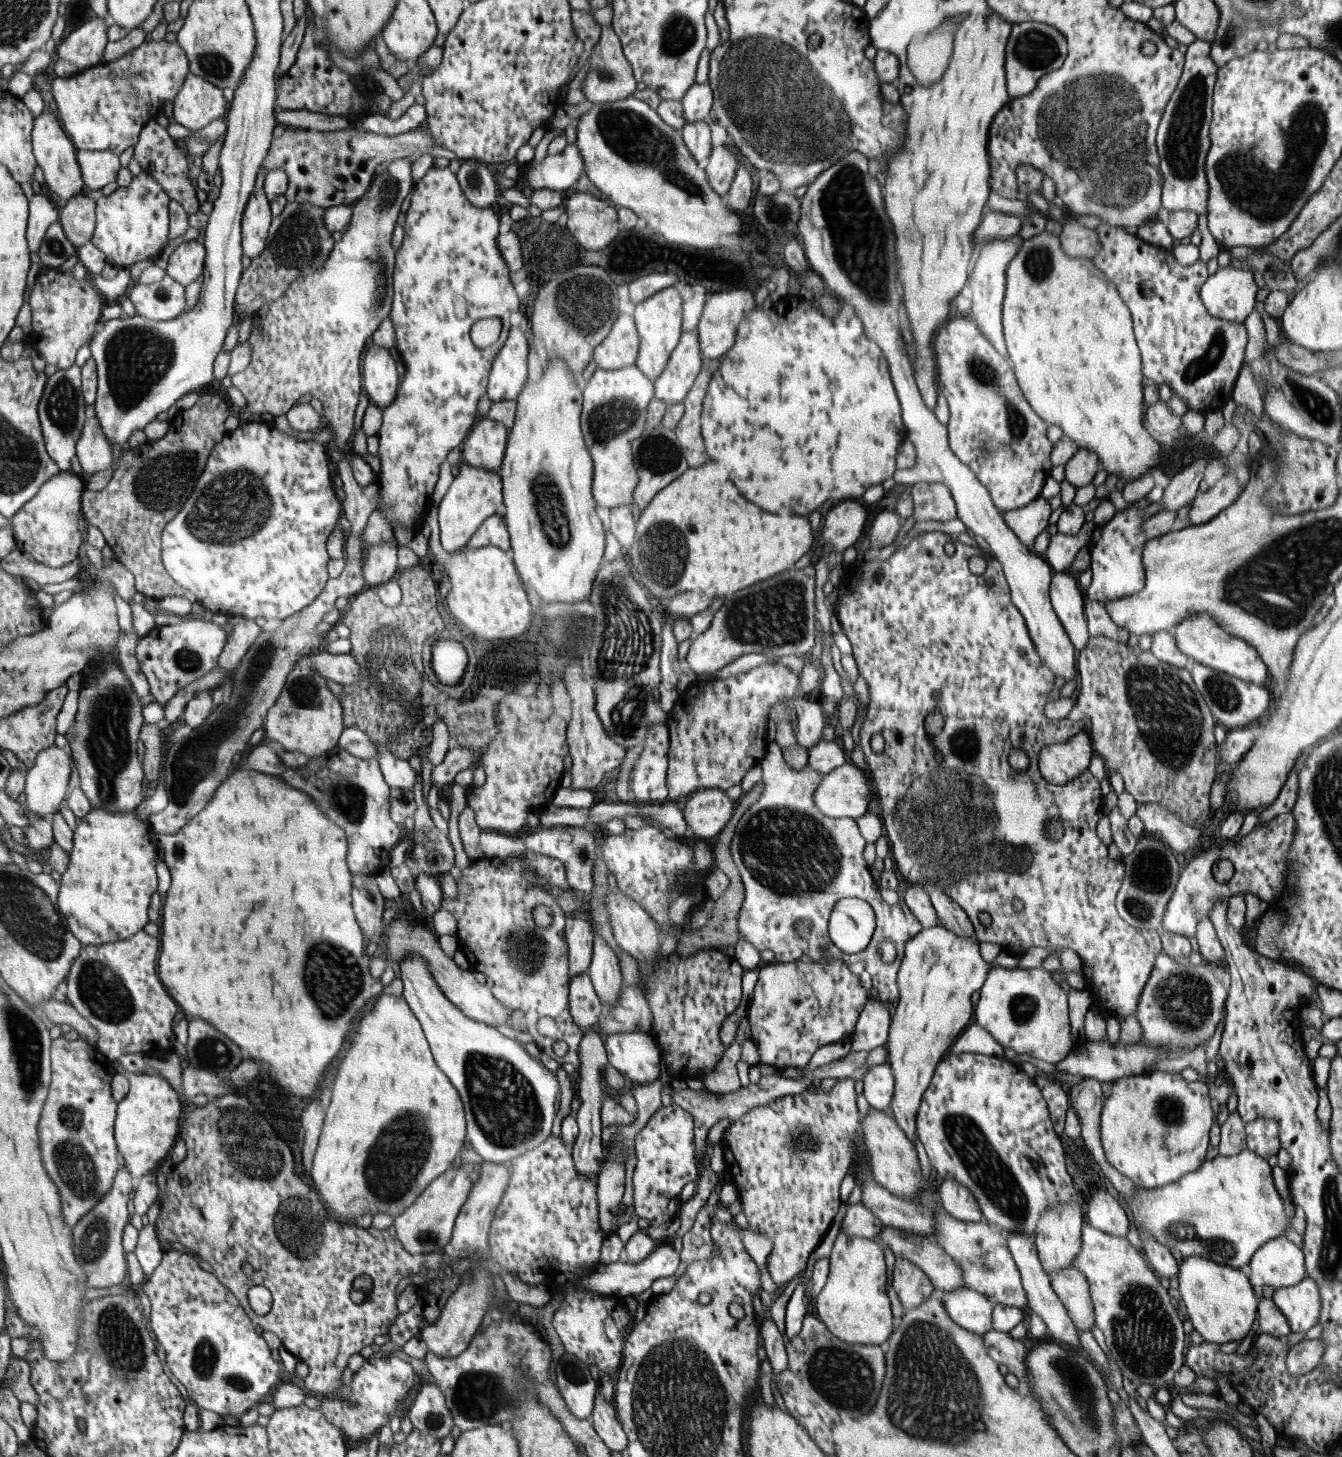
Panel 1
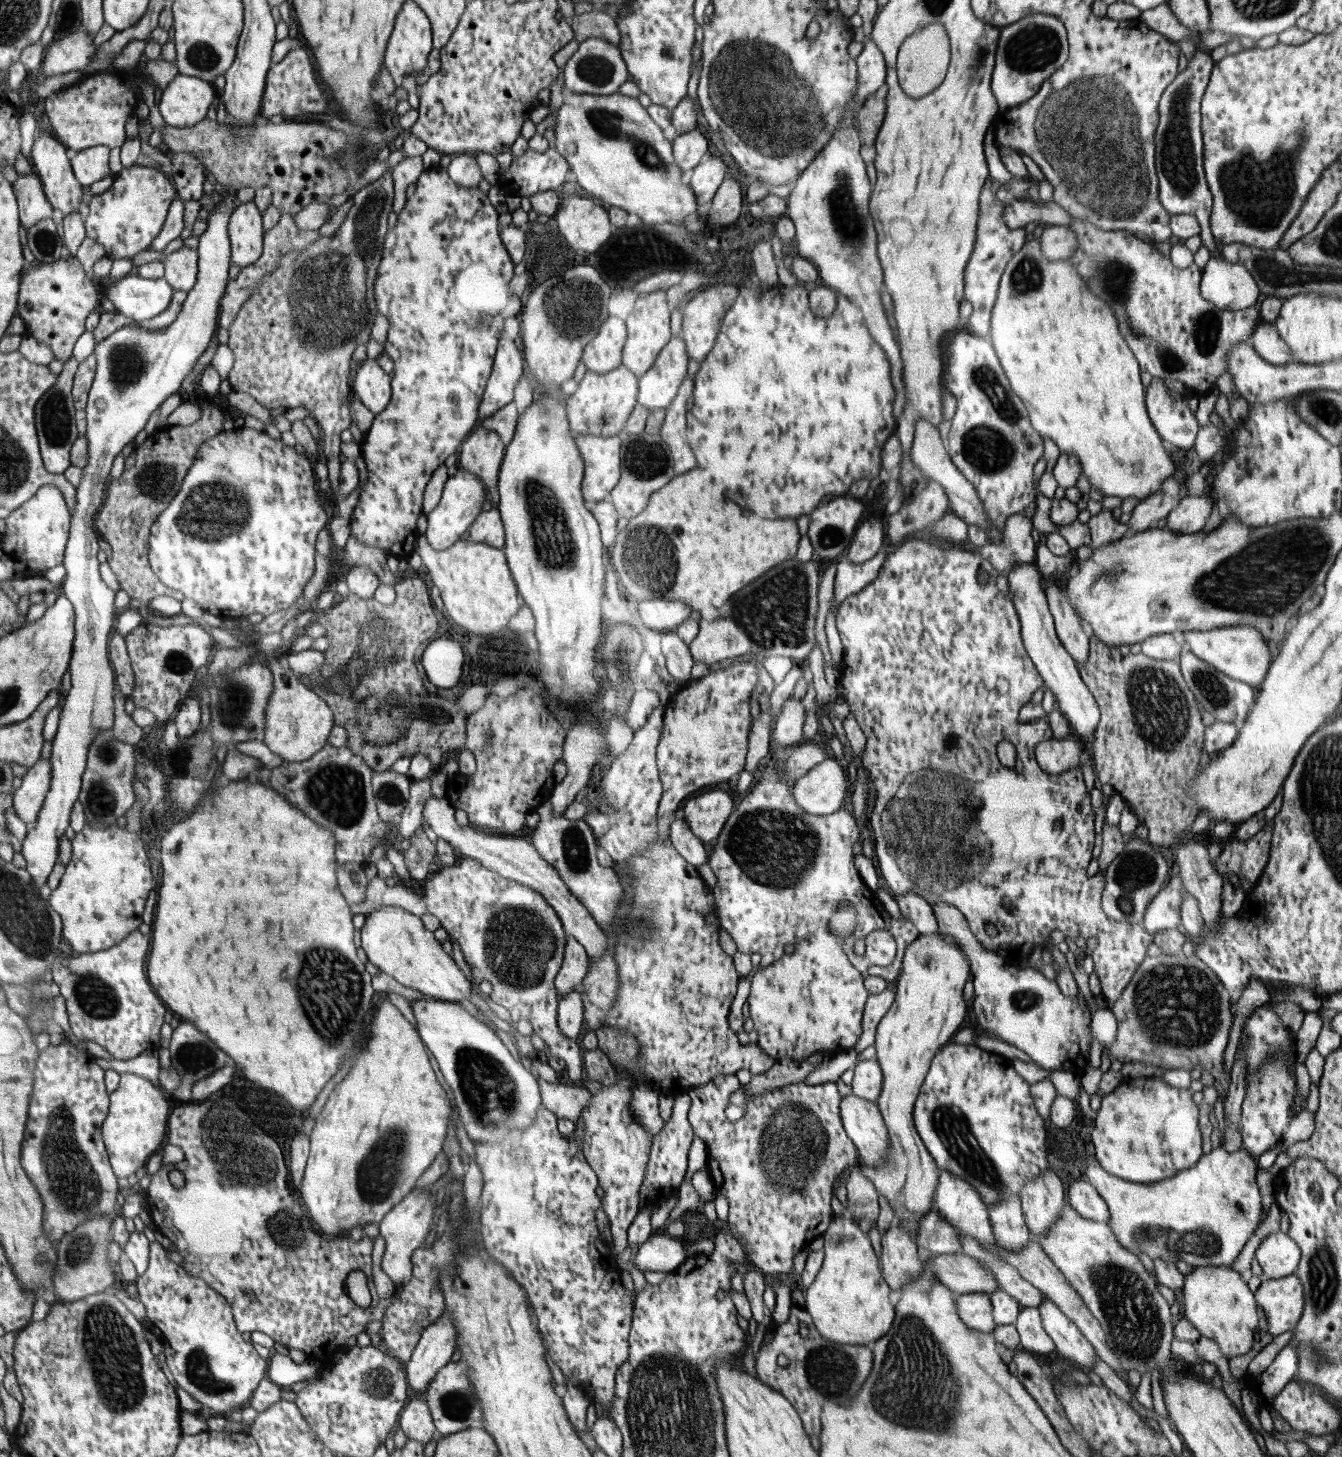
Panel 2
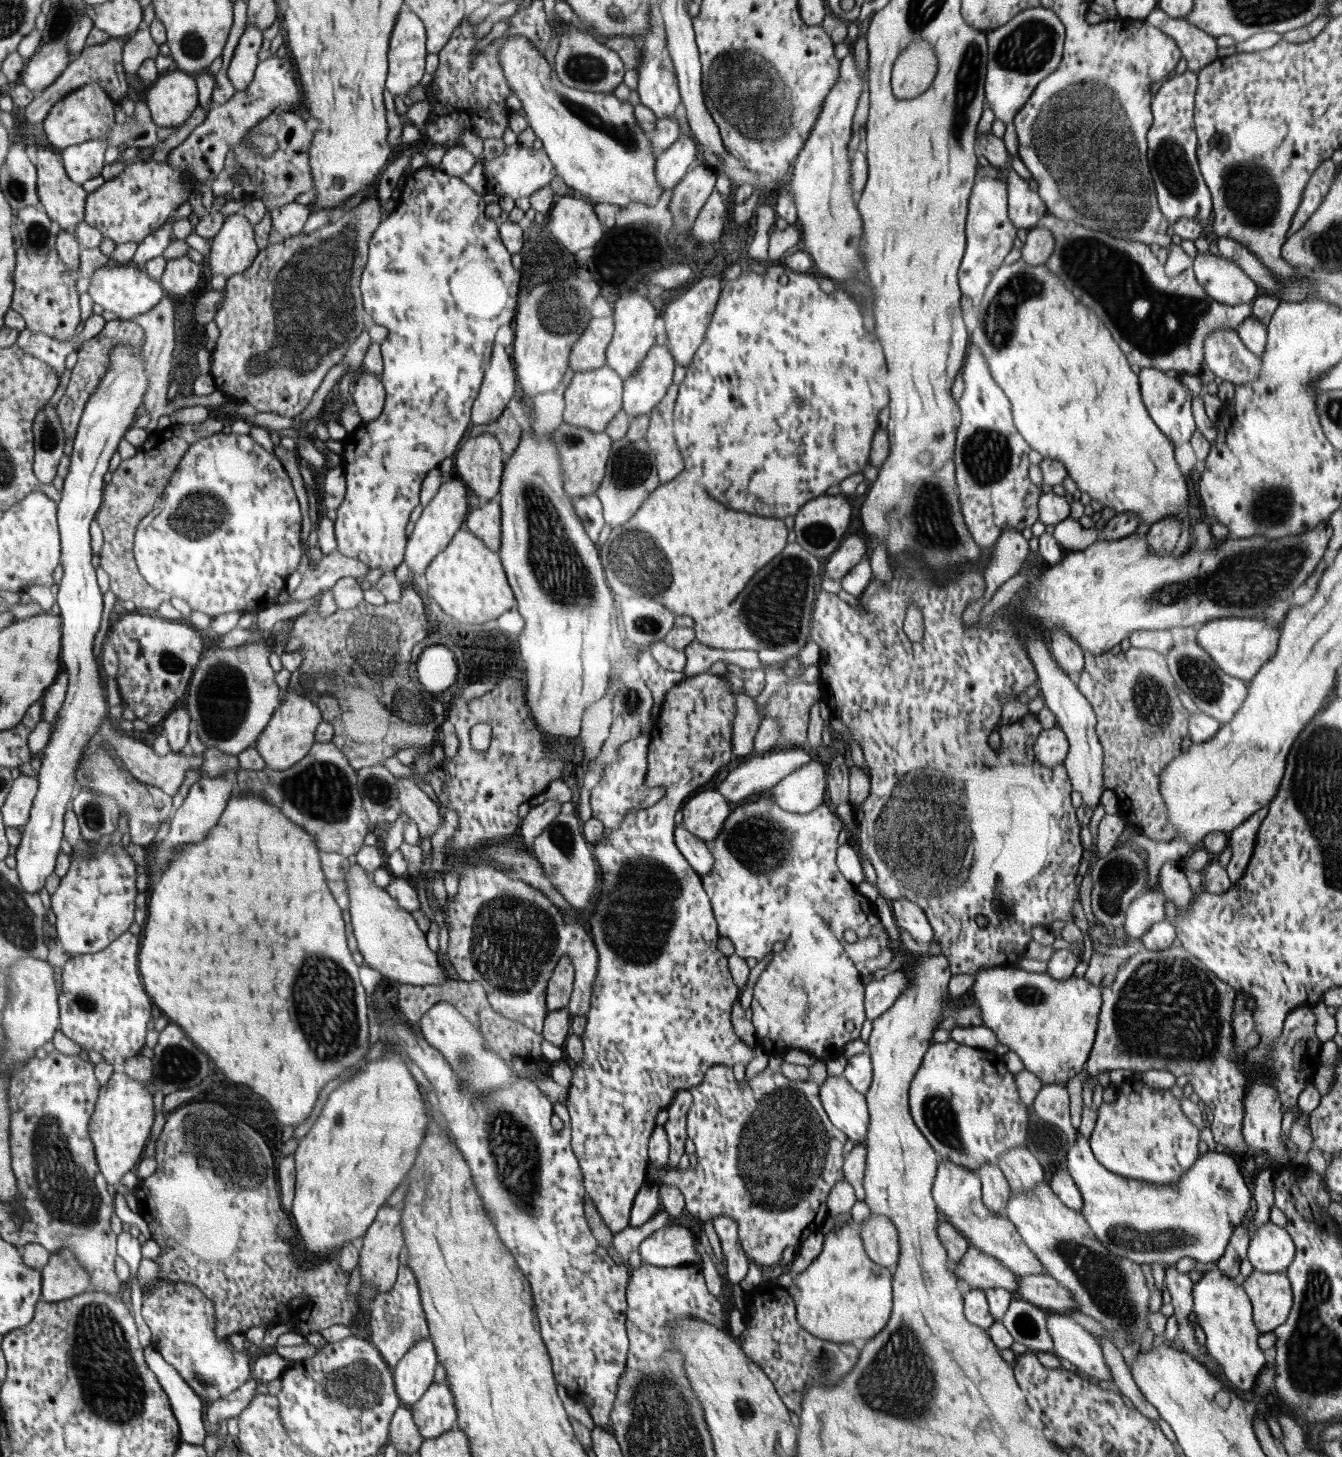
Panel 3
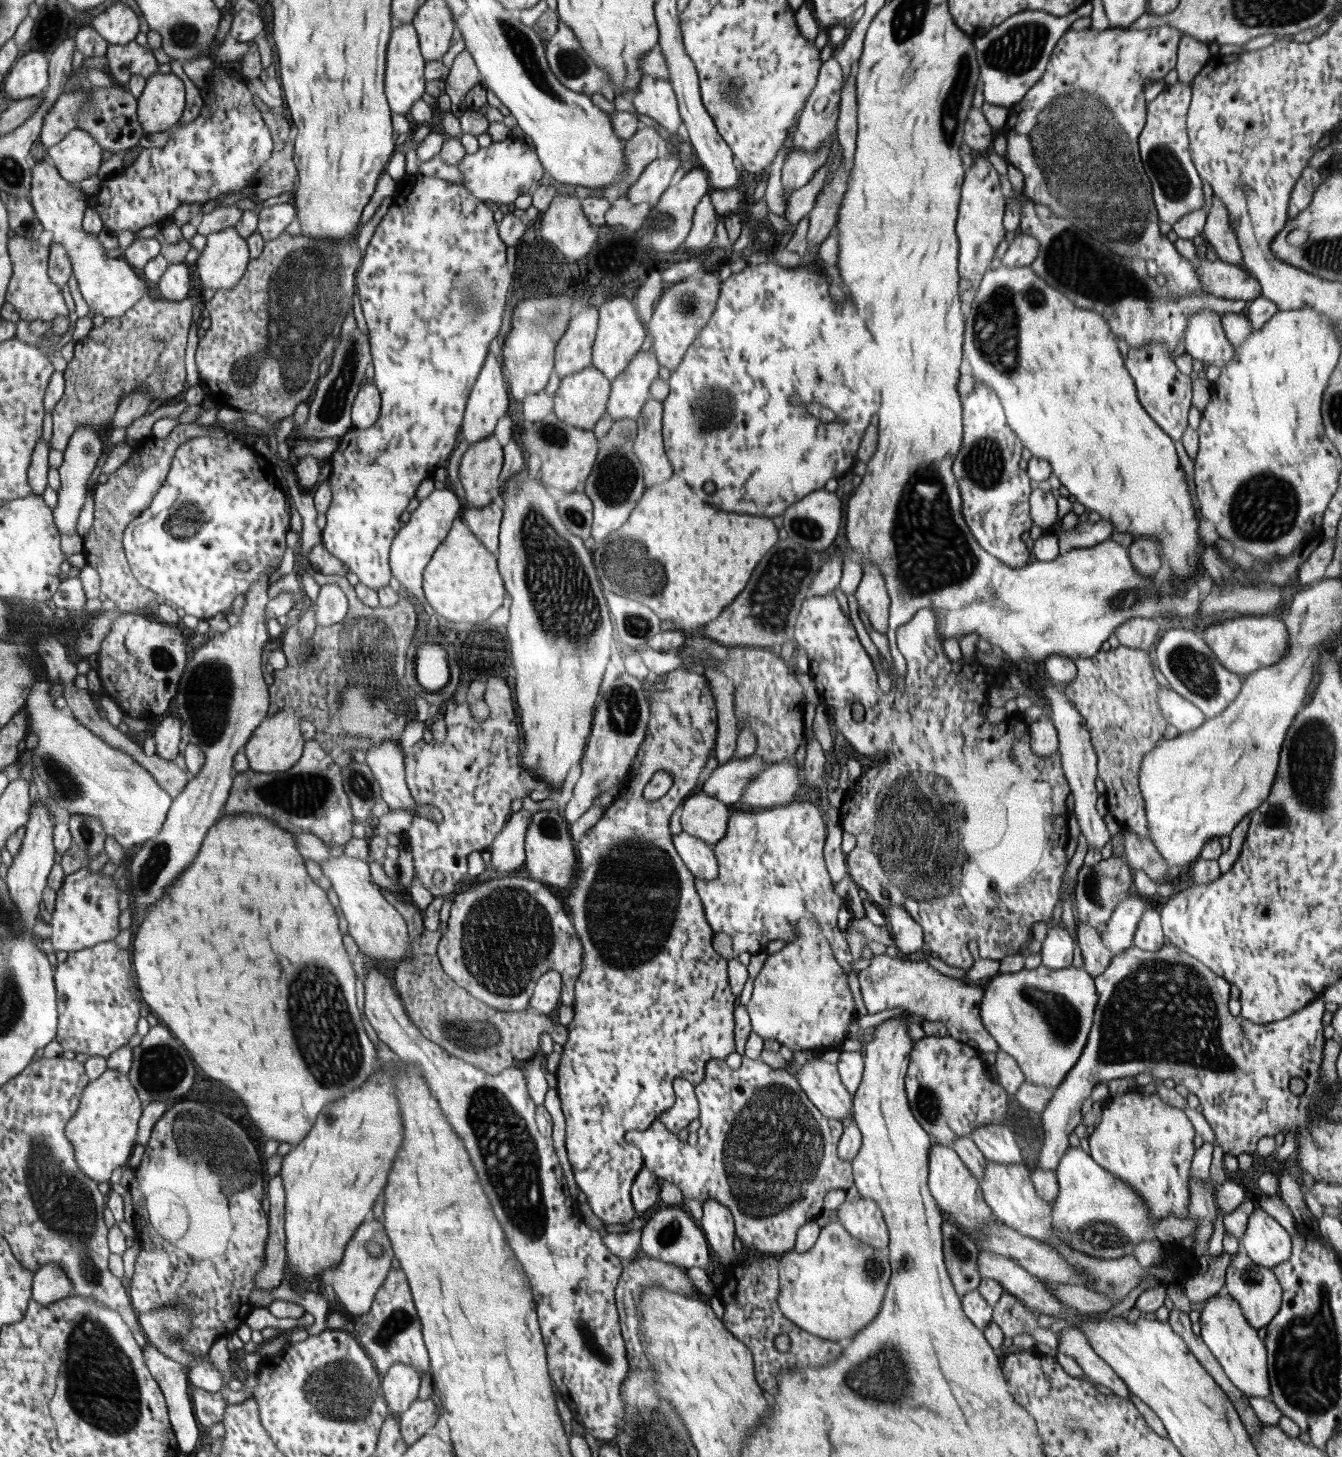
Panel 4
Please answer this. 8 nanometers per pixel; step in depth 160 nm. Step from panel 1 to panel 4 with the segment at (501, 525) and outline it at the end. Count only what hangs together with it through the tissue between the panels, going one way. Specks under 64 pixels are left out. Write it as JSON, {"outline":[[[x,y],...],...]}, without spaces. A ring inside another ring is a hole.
{"outline":[[[502,497],[486,507],[468,507],[464,512],[464,521],[479,540],[496,555],[499,551],[499,530],[502,518]]]}

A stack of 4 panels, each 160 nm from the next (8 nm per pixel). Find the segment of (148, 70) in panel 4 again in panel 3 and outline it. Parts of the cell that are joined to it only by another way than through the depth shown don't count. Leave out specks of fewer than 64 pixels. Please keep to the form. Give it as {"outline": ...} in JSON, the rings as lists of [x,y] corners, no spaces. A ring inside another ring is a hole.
{"outline":[[[150,29],[137,30],[124,45],[123,69],[126,73],[136,73],[144,60],[159,55],[159,44],[152,38]]]}

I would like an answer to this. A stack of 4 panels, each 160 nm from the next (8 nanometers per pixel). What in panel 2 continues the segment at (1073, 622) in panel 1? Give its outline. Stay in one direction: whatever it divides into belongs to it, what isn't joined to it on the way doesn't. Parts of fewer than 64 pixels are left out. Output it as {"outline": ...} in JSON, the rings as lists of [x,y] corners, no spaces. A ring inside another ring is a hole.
{"outline":[[[1056,584],[1045,589],[1045,595],[1055,622],[1055,631],[1076,664],[1083,663],[1089,657],[1090,634],[1080,615],[1070,604],[1067,594]]]}

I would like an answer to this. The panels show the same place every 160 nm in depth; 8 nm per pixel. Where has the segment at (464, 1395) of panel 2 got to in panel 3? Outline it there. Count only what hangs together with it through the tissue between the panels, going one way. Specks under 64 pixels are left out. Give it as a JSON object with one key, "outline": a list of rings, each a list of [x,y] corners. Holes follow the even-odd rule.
{"outline":[[[448,1379],[432,1383],[419,1403],[410,1407],[424,1439],[435,1439],[454,1428],[457,1421],[455,1397]]]}

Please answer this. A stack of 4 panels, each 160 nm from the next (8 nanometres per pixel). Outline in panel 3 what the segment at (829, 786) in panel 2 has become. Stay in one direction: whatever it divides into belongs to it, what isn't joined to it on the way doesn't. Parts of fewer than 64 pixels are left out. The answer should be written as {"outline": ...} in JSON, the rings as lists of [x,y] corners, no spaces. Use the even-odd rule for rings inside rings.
{"outline":[[[810,761],[798,767],[770,789],[770,798],[781,810],[808,814],[824,805],[827,767],[820,761]]]}

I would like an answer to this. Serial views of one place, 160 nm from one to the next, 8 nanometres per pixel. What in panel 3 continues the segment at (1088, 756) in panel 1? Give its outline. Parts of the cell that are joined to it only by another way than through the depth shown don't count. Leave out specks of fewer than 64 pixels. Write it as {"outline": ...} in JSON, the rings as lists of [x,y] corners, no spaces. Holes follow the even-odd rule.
{"outline":[[[1058,726],[1052,729],[1043,729],[1033,746],[1036,760],[1052,768],[1063,764],[1069,751],[1069,742],[1064,731]]]}

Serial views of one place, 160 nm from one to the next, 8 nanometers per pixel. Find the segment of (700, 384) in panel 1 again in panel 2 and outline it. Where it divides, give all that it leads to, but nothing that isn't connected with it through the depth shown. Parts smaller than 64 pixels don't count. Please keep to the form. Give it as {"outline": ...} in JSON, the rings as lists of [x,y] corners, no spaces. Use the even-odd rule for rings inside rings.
{"outline":[[[684,378],[674,402],[666,408],[664,422],[660,427],[660,438],[668,446],[675,474],[681,475],[697,466],[695,454],[690,450],[686,438],[686,413],[693,402],[694,378]]]}

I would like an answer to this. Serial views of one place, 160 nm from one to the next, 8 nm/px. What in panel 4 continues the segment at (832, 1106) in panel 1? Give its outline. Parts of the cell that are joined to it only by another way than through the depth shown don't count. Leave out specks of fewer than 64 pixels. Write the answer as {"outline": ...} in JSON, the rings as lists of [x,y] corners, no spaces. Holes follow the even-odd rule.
{"outline":[[[743,1054],[742,1065],[736,1069],[731,1069],[725,1060],[710,1060],[705,1066],[704,1078],[695,1085],[694,1090],[699,1100],[698,1120],[700,1120],[700,1128],[697,1131],[697,1144],[689,1144],[684,1140],[680,1140],[679,1134],[672,1132],[666,1124],[659,1121],[652,1123],[650,1128],[643,1131],[628,1131],[626,1139],[642,1150],[643,1166],[650,1170],[652,1174],[655,1174],[661,1182],[666,1181],[675,1184],[681,1190],[683,1198],[694,1198],[694,1200],[701,1203],[712,1199],[728,1208],[735,1220],[735,1236],[740,1238],[745,1253],[782,1256],[783,1253],[794,1250],[798,1229],[807,1222],[818,1219],[823,1210],[824,1197],[828,1194],[828,1191],[834,1189],[846,1190],[854,1184],[850,1160],[842,1160],[837,1153],[838,1141],[843,1135],[842,1121],[824,1116],[814,1106],[802,1090],[800,1083],[794,1076],[794,1071],[772,1068],[760,1059],[750,1060]]]}

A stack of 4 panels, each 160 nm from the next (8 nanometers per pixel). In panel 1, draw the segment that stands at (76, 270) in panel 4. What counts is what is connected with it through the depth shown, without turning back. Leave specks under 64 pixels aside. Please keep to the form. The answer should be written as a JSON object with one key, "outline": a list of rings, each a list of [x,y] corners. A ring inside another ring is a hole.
{"outline":[[[48,107],[44,108],[42,113],[36,117],[32,140],[34,141],[36,160],[40,161],[40,168],[44,174],[47,188],[56,192],[63,201],[66,201],[80,194],[85,182],[82,182],[83,174],[80,174],[79,162],[76,162],[75,144],[70,142],[71,138],[66,138],[56,115]],[[168,274],[152,284],[132,283],[125,297],[134,304],[137,316],[150,321],[168,322],[189,310],[187,287]]]}

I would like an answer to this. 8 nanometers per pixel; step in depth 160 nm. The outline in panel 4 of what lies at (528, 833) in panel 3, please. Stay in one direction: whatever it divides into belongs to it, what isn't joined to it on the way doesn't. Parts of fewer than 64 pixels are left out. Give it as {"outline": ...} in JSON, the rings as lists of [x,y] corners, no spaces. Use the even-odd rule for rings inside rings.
{"outline":[[[520,809],[508,818],[503,830],[496,835],[494,844],[487,850],[491,854],[491,865],[496,872],[514,875],[525,864],[524,840],[530,819],[532,812]]]}

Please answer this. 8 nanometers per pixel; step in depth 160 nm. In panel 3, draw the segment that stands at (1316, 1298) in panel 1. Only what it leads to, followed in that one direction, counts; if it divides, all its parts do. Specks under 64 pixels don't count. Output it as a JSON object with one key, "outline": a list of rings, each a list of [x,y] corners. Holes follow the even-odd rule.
{"outline":[[[1252,1270],[1252,1274],[1248,1278],[1239,1278],[1246,1296],[1250,1300],[1253,1307],[1253,1322],[1256,1329],[1261,1334],[1272,1333],[1276,1328],[1284,1324],[1292,1308],[1292,1288],[1290,1280],[1286,1276],[1286,1271],[1280,1273],[1264,1273]]]}

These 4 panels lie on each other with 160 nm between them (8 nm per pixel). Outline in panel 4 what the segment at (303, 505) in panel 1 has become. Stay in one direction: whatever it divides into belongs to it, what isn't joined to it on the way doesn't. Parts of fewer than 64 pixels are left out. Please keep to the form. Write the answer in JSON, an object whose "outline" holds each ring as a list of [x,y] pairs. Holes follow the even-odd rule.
{"outline":[[[201,436],[188,440],[180,452],[175,452],[176,460],[171,462],[172,472],[167,474],[168,480],[163,482],[163,486],[155,494],[150,507],[139,516],[138,519],[128,523],[127,530],[123,534],[123,547],[126,549],[127,560],[130,562],[131,571],[140,585],[151,589],[160,600],[169,602],[182,614],[189,614],[201,619],[211,619],[222,614],[224,608],[228,608],[235,601],[237,596],[245,596],[248,589],[255,584],[260,576],[271,570],[273,566],[278,566],[282,562],[282,556],[286,552],[286,532],[290,526],[290,516],[286,512],[286,500],[282,490],[276,486],[276,476],[272,472],[273,465],[264,456],[257,453],[250,445],[243,444],[235,440],[228,440],[226,436]]]}

